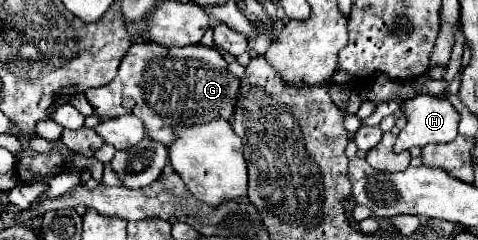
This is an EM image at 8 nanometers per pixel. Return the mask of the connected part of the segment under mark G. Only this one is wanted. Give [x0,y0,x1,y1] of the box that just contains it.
[86,42,240,148]

